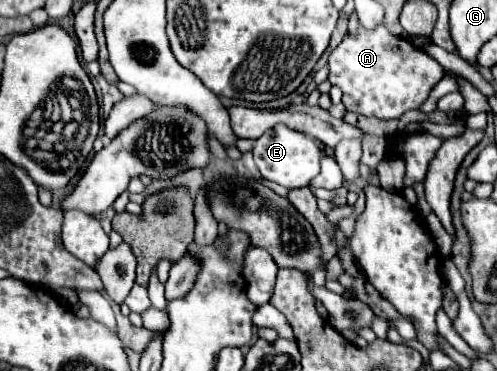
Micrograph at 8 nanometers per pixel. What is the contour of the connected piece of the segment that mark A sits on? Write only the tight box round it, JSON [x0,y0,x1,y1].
[328,26,444,120]

